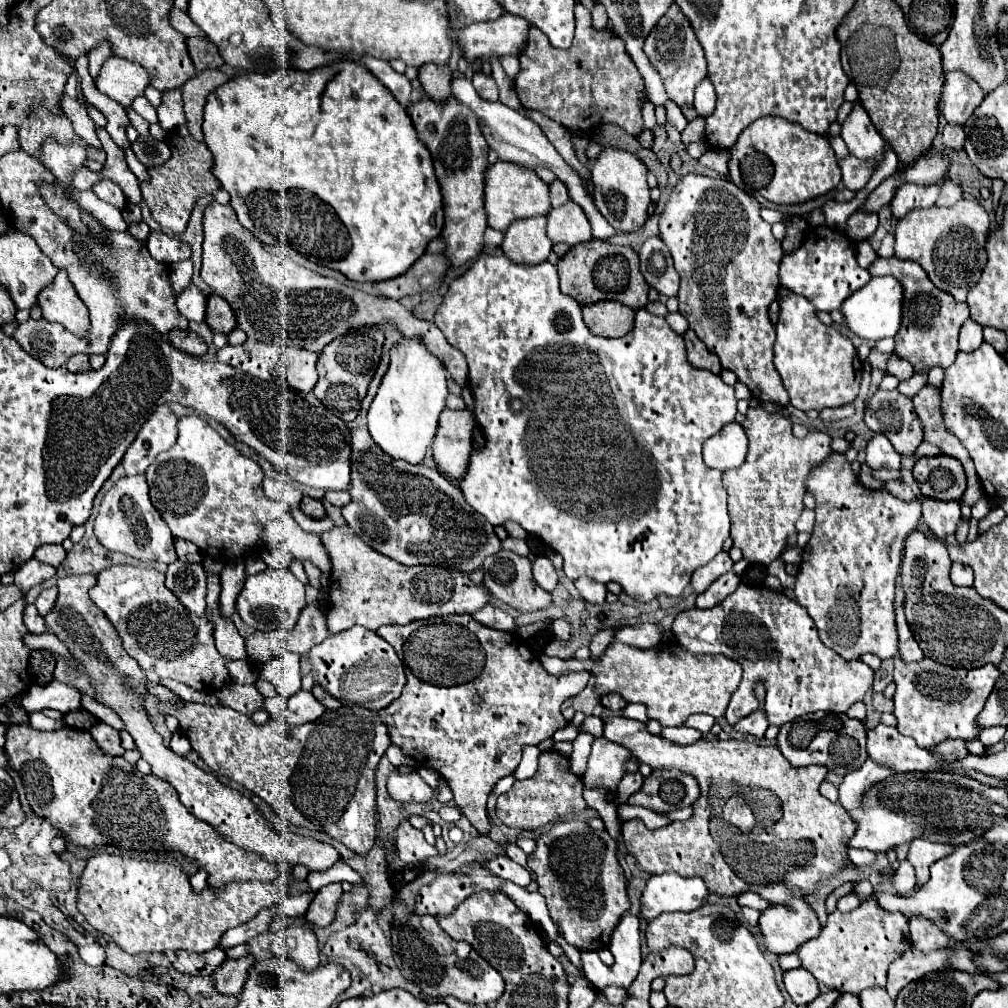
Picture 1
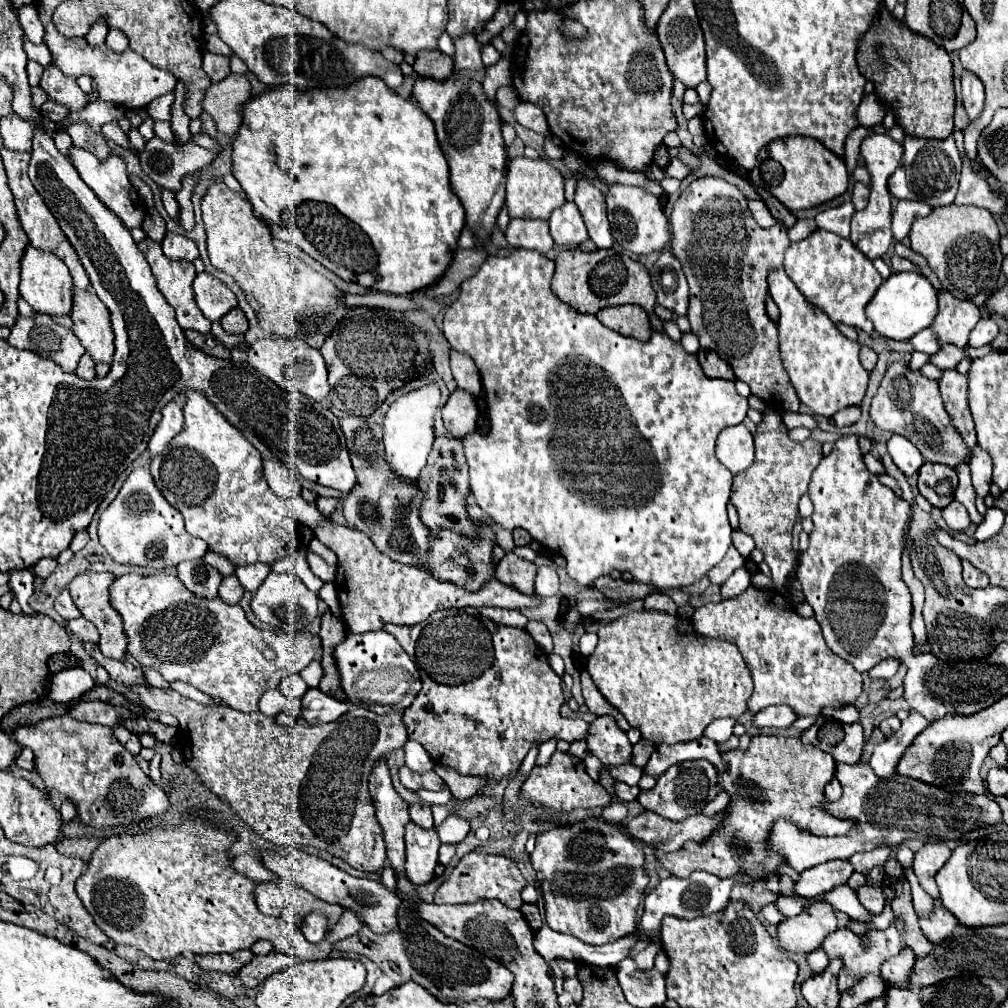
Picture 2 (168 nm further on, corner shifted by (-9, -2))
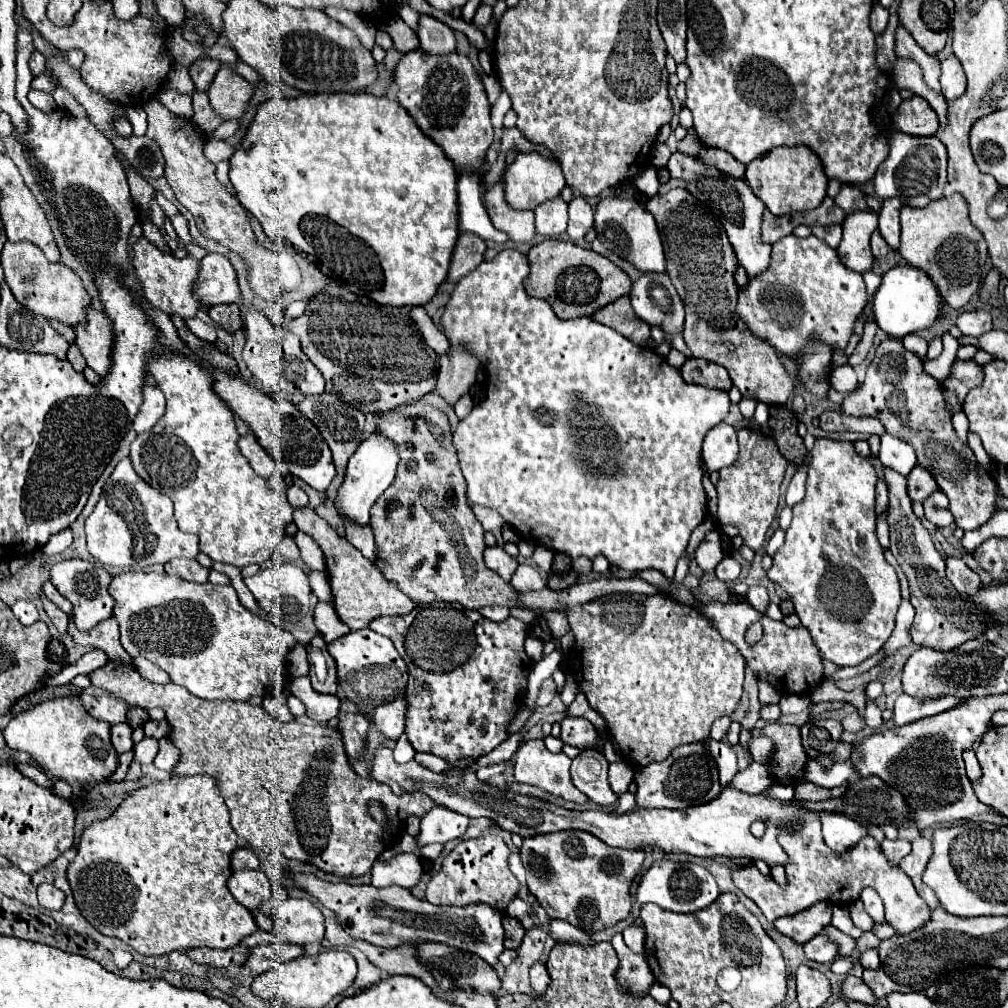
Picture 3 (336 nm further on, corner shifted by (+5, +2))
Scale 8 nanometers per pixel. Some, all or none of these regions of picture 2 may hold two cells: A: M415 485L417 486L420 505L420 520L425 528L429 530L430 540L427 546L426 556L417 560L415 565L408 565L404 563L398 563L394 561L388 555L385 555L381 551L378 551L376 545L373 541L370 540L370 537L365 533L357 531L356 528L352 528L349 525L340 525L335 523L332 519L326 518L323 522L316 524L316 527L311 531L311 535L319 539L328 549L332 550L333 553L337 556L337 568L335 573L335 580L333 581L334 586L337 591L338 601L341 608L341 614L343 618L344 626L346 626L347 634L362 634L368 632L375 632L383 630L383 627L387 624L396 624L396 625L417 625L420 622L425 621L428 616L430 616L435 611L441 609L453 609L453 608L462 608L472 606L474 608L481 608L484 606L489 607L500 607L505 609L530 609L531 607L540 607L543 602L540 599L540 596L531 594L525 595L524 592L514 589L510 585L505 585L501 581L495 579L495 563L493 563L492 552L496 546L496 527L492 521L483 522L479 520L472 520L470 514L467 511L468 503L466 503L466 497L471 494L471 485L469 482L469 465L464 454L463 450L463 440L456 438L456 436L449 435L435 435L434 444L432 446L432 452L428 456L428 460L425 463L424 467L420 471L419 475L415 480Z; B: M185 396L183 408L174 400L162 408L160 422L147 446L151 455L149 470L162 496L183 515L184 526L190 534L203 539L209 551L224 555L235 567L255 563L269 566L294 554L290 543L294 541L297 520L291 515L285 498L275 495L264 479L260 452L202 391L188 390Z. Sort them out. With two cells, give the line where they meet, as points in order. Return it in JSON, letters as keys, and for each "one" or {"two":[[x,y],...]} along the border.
{"A":{"two":[[414,565],[426,570],[439,581],[450,581],[470,591],[475,591],[494,579]]},"B":{"two":[[183,408],[181,429],[158,454],[151,456]]}}

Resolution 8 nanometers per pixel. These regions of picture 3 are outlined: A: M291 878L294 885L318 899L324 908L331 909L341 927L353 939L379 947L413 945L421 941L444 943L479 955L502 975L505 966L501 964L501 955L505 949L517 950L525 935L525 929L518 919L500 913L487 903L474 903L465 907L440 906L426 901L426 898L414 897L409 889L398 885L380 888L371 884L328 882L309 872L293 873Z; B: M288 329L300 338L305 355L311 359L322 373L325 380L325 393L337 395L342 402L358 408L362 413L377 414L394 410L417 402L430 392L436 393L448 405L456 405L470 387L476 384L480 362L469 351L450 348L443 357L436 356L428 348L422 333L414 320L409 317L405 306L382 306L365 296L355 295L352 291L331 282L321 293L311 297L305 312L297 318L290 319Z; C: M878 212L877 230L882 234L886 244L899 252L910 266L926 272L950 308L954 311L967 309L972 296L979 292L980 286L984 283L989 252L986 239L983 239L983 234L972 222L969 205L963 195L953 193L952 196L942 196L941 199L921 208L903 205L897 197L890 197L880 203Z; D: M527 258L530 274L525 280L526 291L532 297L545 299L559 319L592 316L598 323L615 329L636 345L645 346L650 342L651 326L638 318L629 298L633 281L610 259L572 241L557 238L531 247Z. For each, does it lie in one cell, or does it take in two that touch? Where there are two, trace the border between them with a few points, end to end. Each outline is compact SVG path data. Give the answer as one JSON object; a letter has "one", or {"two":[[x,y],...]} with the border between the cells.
{"A":{"two":[[503,914],[502,926],[505,948]]},"B":{"two":[[439,357],[434,385],[435,390]]},"C":{"two":[[903,205],[898,216],[900,233],[897,250]]},"D":{"two":[[628,296],[618,297],[590,315]]}}

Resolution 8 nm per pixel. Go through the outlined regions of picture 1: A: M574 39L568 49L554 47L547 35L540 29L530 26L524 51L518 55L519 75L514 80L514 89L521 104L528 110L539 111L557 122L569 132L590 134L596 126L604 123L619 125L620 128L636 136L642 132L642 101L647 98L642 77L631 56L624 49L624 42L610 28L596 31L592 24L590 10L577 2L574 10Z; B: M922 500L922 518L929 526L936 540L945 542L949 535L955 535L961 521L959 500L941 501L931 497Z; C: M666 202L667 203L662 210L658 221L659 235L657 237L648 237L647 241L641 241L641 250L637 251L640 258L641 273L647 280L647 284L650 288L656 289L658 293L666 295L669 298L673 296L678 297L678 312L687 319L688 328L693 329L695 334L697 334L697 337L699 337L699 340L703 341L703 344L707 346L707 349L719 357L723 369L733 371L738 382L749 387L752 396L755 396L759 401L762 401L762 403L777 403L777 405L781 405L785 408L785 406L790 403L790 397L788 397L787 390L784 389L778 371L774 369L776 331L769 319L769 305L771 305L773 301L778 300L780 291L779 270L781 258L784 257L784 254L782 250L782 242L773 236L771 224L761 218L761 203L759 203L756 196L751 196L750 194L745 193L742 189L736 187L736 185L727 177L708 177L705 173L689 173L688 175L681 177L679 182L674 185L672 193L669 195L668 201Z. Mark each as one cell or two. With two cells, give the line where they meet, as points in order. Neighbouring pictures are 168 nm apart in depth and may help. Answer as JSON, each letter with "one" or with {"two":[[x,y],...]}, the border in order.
{"A":"one","B":"one","C":{"two":[[657,236],[667,247],[674,270],[679,278],[676,295]]}}

